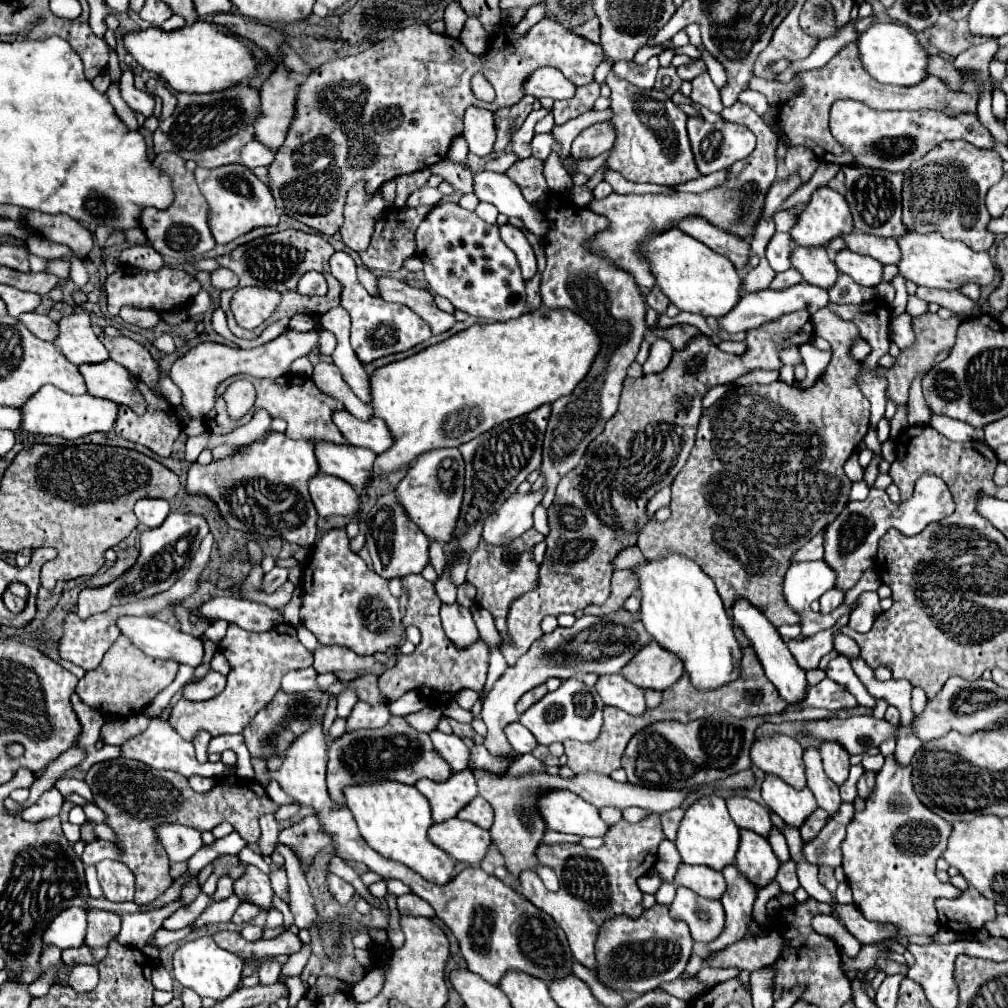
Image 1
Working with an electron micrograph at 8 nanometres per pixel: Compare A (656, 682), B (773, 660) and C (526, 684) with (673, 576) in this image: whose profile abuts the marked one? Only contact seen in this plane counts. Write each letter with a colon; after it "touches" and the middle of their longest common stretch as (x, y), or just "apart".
A: touches (672, 653)
B: touches (731, 617)
C: touches (645, 627)

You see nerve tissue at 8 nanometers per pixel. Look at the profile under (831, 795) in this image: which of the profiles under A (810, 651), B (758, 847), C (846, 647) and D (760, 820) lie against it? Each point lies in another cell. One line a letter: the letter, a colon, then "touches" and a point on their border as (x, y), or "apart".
A: apart
B: apart
C: apart
D: apart

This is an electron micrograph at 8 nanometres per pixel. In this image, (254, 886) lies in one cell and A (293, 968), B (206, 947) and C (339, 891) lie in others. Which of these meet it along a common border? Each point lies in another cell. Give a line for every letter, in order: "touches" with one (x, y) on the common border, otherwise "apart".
A: apart
B: apart
C: apart

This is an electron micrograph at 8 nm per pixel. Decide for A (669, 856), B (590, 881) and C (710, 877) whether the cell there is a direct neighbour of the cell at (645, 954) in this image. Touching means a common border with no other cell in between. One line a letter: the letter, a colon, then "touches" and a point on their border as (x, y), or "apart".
A: apart
B: touches (602, 924)
C: apart

